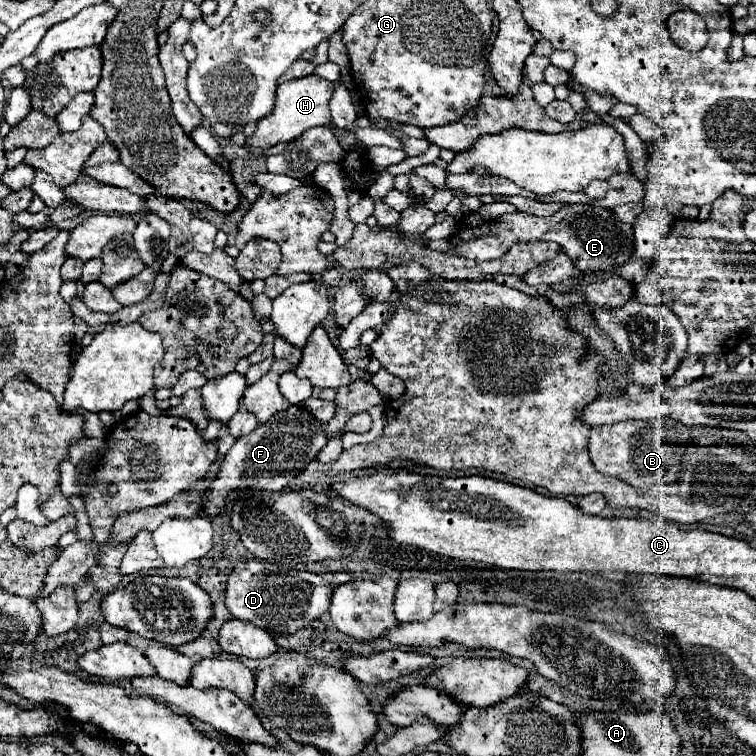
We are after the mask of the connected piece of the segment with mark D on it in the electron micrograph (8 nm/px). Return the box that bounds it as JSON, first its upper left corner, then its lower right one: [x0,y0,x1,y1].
[225,561,333,637]

